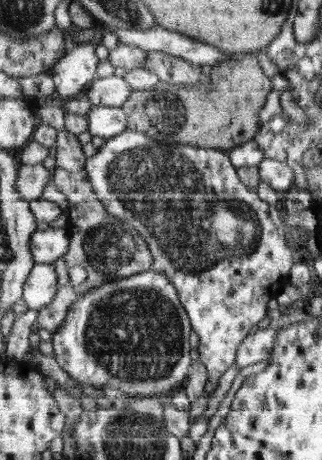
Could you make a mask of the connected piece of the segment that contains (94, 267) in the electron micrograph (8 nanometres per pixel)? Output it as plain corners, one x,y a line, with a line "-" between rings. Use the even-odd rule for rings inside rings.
66,128
58,131
55,157
53,181
67,197
67,227
72,243
67,255
54,265
59,274
57,297
53,303
49,303
49,306
43,307
38,313
38,327
45,329
50,335
55,335
61,330
70,315
69,311
73,303
79,301
85,293
89,293
109,281
125,279
125,277
133,277
144,271
150,271
154,265
152,251
150,251
145,236
141,235
133,225
127,225
114,217
98,199
96,189
94,189
87,171
88,158
83,151
83,144
78,138
78,134
-
75,265
82,266
87,271
86,280
79,285
71,283
71,267
75,267

